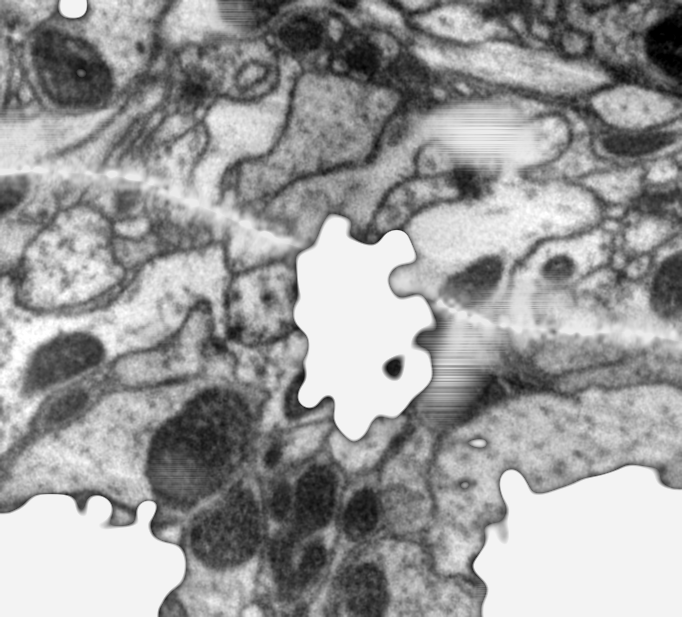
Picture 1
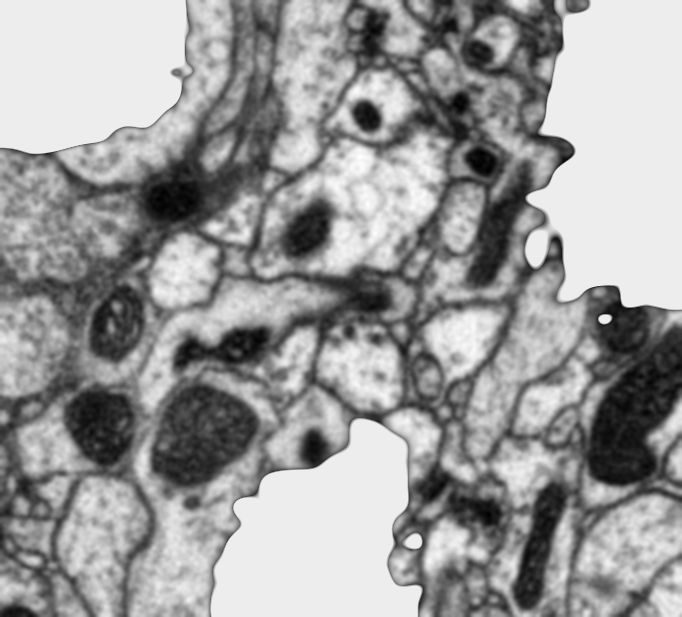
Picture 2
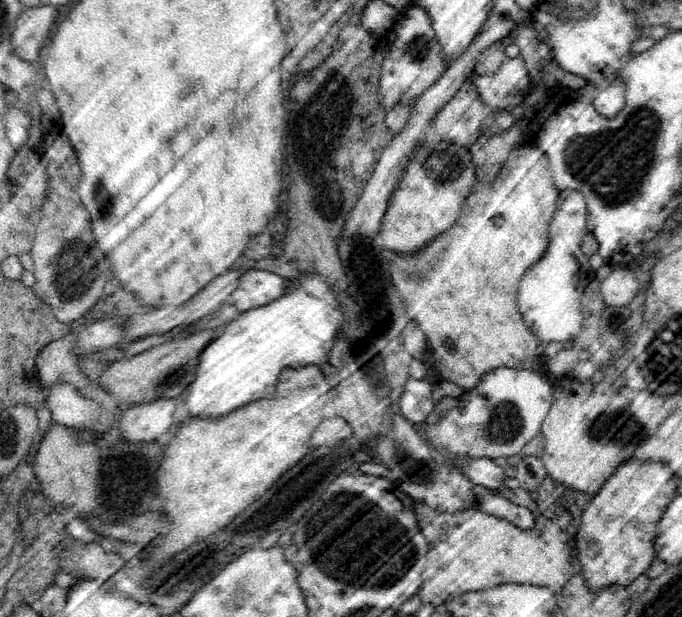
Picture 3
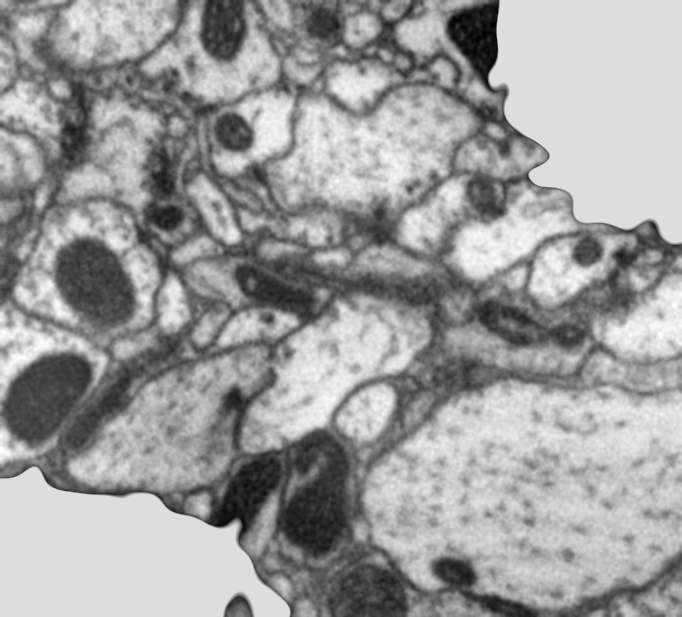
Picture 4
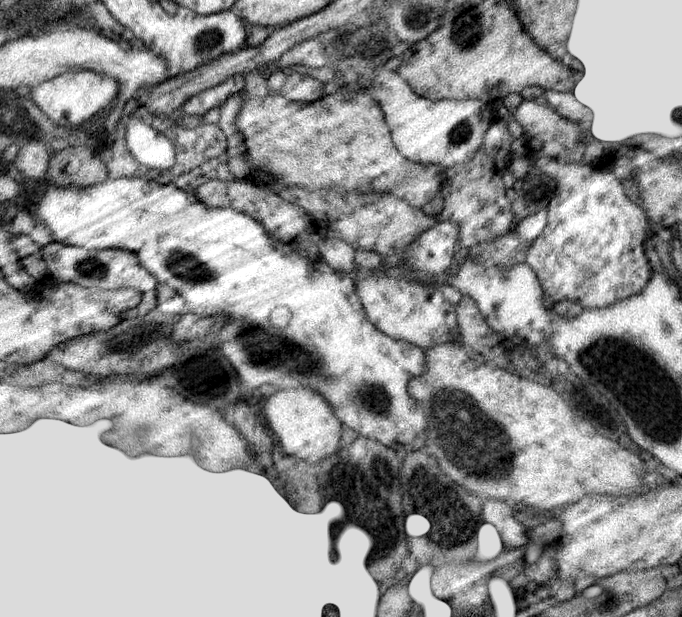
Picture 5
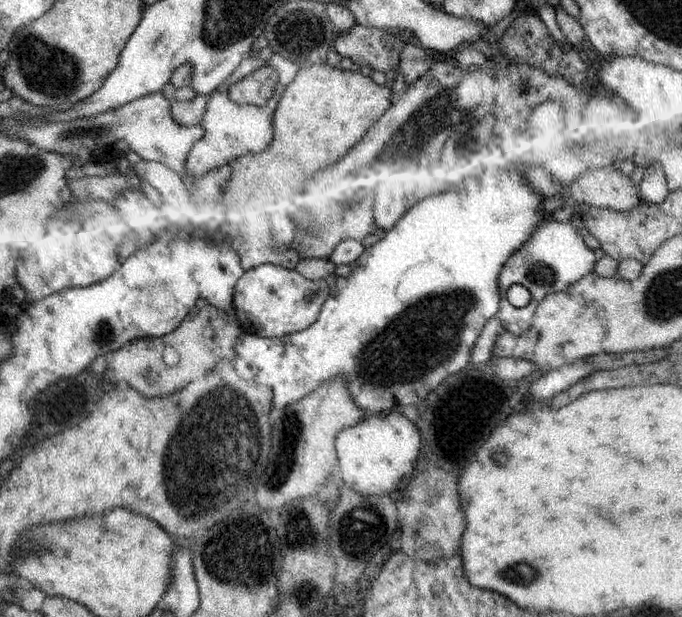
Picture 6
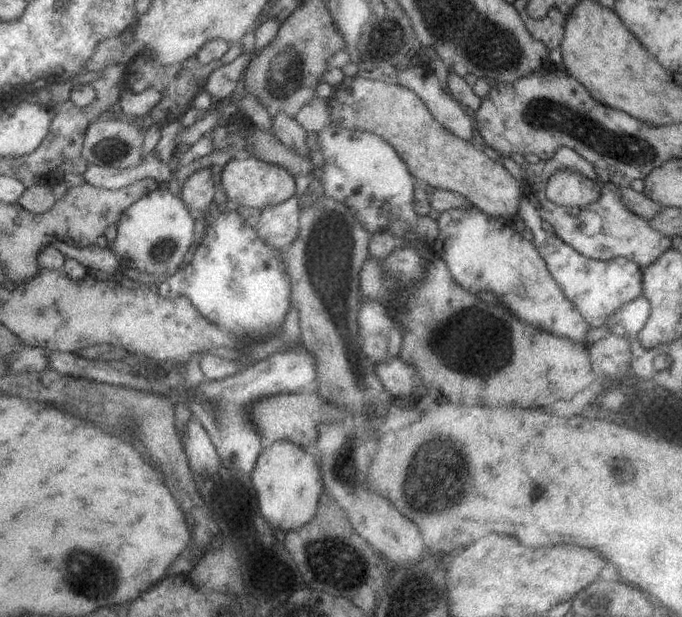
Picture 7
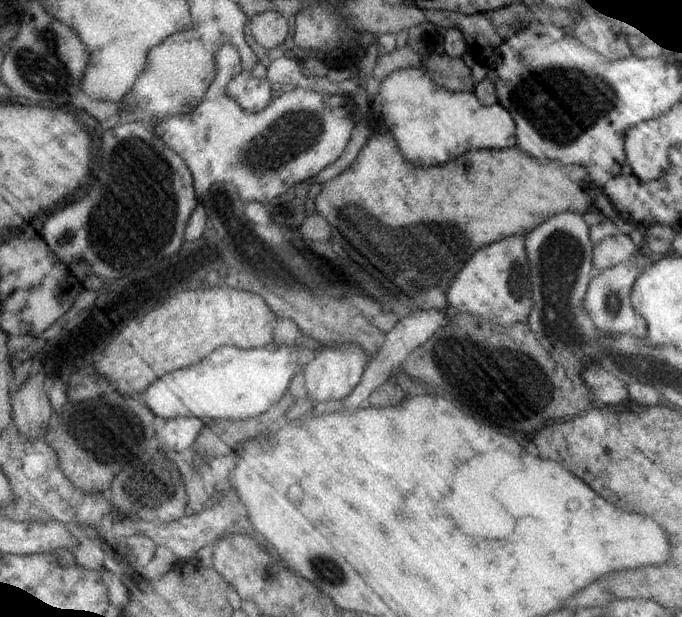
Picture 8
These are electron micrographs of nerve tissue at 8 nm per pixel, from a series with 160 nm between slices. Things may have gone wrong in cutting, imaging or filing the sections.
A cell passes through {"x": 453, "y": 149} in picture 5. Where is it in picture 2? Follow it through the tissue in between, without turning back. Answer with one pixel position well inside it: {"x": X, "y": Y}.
{"x": 538, "y": 406}

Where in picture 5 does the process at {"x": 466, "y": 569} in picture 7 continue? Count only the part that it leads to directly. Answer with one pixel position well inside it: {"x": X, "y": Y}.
{"x": 603, "y": 534}

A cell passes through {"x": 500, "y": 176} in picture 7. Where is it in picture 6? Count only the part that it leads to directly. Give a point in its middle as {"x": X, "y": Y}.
{"x": 324, "y": 110}

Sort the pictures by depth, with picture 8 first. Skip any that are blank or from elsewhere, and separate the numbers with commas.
8, 3, 4, 5, 1, 6, 2, 7

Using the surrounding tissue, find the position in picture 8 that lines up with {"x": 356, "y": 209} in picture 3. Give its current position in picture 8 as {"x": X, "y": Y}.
{"x": 457, "y": 328}

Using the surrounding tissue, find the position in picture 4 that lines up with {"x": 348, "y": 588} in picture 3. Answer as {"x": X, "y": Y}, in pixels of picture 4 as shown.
{"x": 52, "y": 292}

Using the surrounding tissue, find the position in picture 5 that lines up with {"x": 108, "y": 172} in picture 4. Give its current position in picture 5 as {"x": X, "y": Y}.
{"x": 571, "y": 157}

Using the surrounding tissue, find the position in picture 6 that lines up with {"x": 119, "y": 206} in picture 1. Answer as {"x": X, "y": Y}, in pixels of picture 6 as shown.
{"x": 132, "y": 197}

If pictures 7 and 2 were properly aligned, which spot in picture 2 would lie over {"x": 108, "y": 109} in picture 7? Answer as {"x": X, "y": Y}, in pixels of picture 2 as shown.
{"x": 532, "y": 55}

